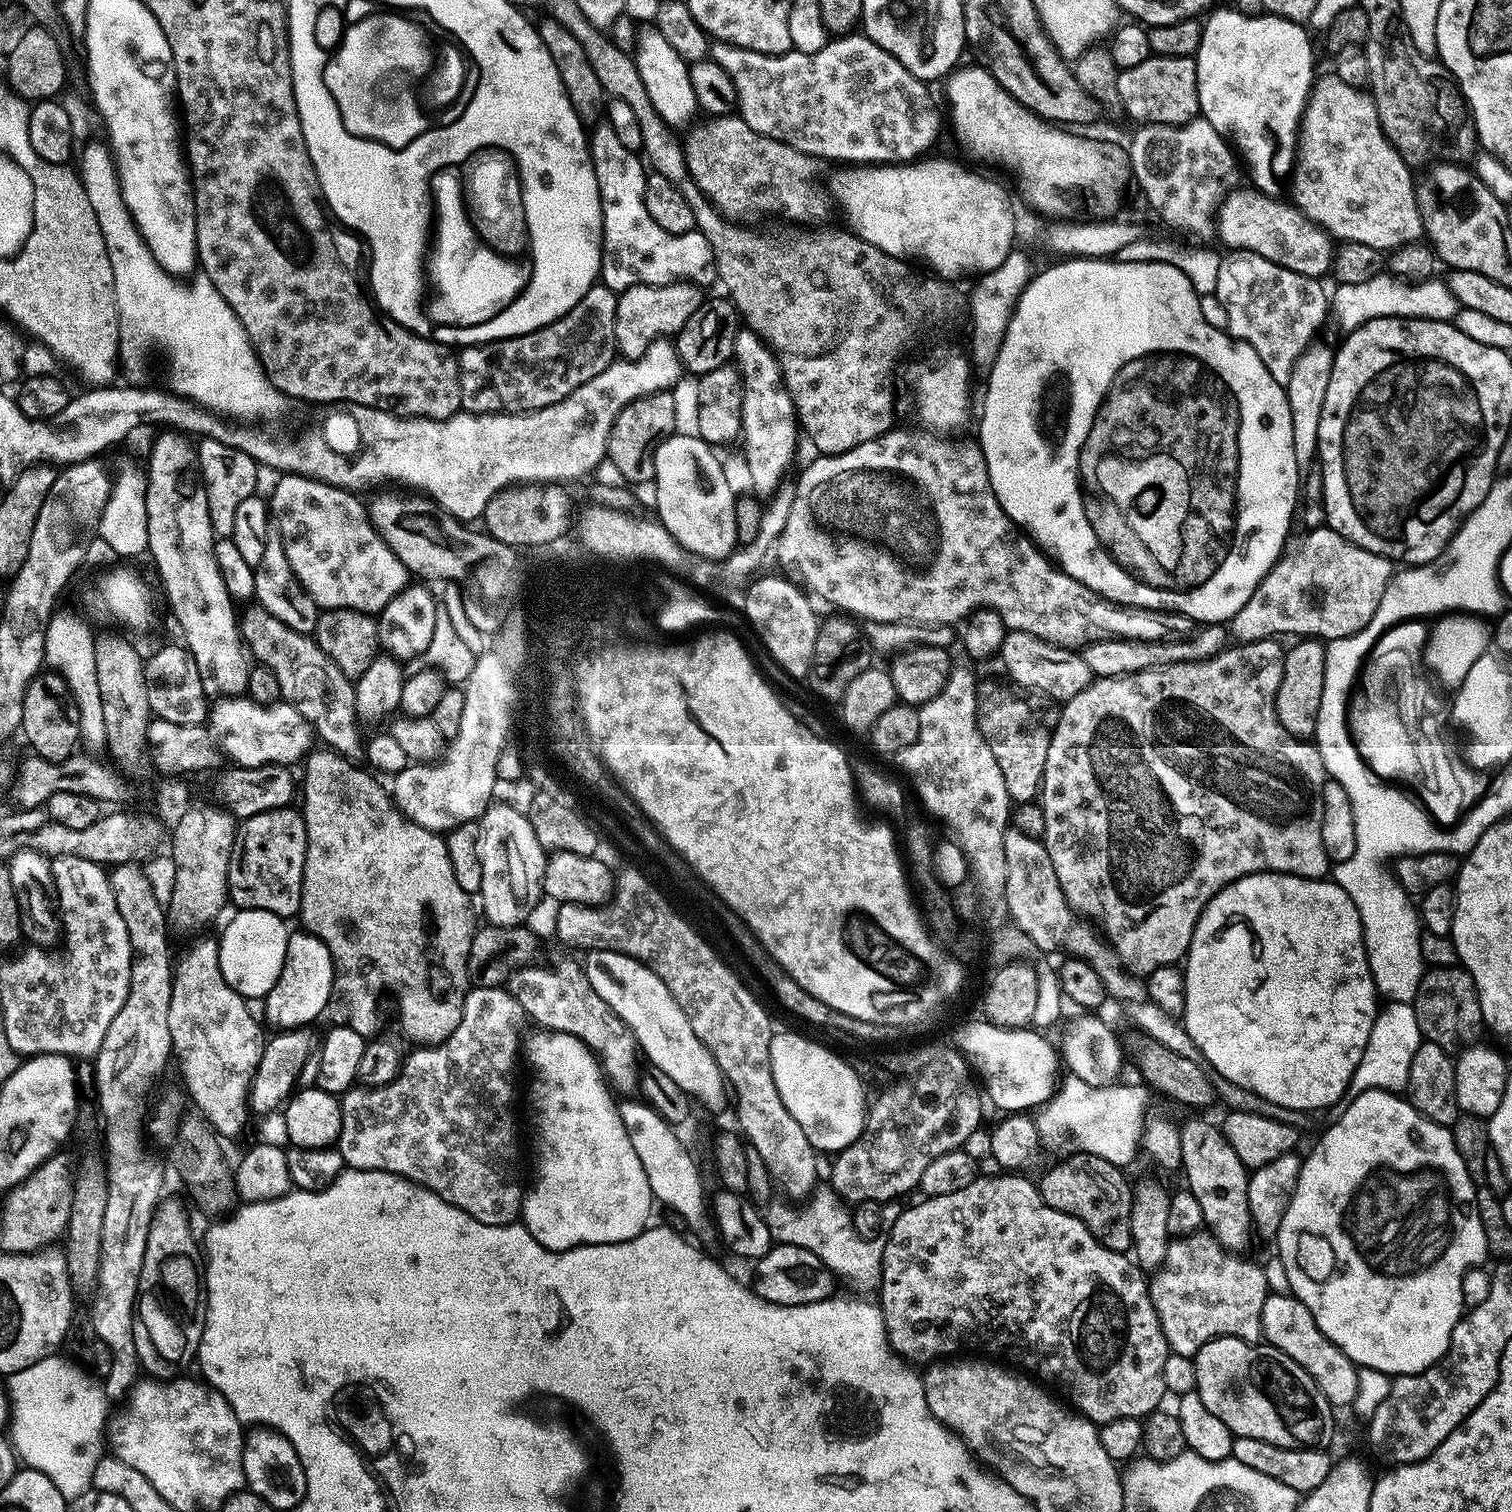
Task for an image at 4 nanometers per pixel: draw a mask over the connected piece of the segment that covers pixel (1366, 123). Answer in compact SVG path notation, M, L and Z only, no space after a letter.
M1335 74L1315 77L1304 115L1300 117L1300 130L1295 141L1296 169L1292 172L1290 200L1300 209L1300 213L1337 241L1395 250L1404 244L1419 241L1424 232L1424 218L1416 202L1416 184L1412 180L1413 169L1386 138L1371 95L1359 90L1359 87L1347 84Z

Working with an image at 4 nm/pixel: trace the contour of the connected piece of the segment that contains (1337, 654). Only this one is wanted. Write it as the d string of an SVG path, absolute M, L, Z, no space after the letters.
M1353 636L1338 638L1327 645L1326 686L1322 690L1322 706L1318 710L1318 726L1314 743L1318 749L1319 763L1328 770L1327 775L1339 783L1350 780L1352 776L1360 776L1366 771L1368 764L1360 764L1356 760L1356 752L1352 752L1352 744L1348 744L1348 736L1344 736L1344 692L1348 692L1348 680L1352 680L1352 672L1356 672L1356 660L1360 660L1360 650Z

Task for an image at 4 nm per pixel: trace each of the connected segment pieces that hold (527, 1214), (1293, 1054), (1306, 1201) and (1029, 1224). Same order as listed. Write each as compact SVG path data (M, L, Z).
M536 1030L536 1033L529 1040L527 1037L523 1041L522 1052L523 1055L528 1055L528 1064L532 1067L532 1108L536 1111L536 1125L532 1128L532 1140L536 1143L536 1177L532 1180L532 1188L530 1184L524 1194L522 1205L524 1227L530 1230L532 1237L543 1248L549 1248L555 1252L565 1252L578 1247L580 1244L617 1244L642 1234L644 1229L649 1227L651 1221L648 1219L652 1216L654 1197L650 1190L650 1182L646 1178L646 1170L642 1170L642 1162L638 1159L634 1146L630 1146L630 1134L626 1134L626 1126L620 1116L620 1108L618 1103L616 1104L615 1098L612 1097L613 1089L606 1083L601 1061L597 1059L592 1049L578 1038L574 1038L570 1034L547 1030Z
M1256 872L1253 876L1235 880L1205 906L1204 913L1198 918L1182 971L1186 990L1186 1010L1182 1025L1187 1039L1191 1047L1193 1044L1205 1056L1203 1059L1207 1064L1222 1074L1223 1078L1277 1103L1278 1106L1311 1114L1317 1111L1315 1108L1328 1108L1336 1103L1339 1105L1345 1099L1348 1084L1354 1078L1354 1070L1358 1070L1358 1062L1362 1062L1362 1050L1366 1050L1366 1041L1370 1039L1370 1030L1378 1011L1378 993L1368 965L1368 951L1364 945L1364 927L1360 915L1350 894L1346 894L1342 886L1328 878L1307 880L1281 872Z
M1375 1088L1351 1097L1343 1108L1344 1113L1321 1134L1320 1141L1312 1148L1312 1153L1303 1157L1296 1189L1290 1198L1290 1206L1274 1237L1276 1248L1280 1251L1277 1252L1278 1258L1282 1266L1286 1266L1286 1278L1290 1278L1291 1295L1300 1300L1306 1306L1306 1310L1310 1310L1310 1314L1314 1314L1318 1330L1322 1330L1322 1334L1326 1334L1326 1338L1330 1338L1330 1342L1334 1342L1338 1350L1345 1352L1353 1364L1360 1368L1373 1368L1385 1372L1389 1378L1425 1372L1433 1364L1439 1364L1440 1359L1448 1353L1454 1326L1465 1311L1463 1276L1471 1268L1483 1265L1483 1260L1489 1259L1490 1256L1486 1230L1482 1230L1482 1218L1476 1205L1477 1185L1472 1183L1466 1170L1466 1162L1462 1162L1462 1154L1458 1154L1454 1146L1451 1131L1445 1125L1427 1120L1403 1095Z
M980 1174L975 1180L969 1180L968 1185L962 1190L954 1190L952 1194L920 1198L917 1204L910 1205L893 1224L891 1221L890 1231L886 1236L888 1244L883 1245L884 1261L878 1281L878 1289L880 1288L878 1307L884 1315L888 1342L893 1351L908 1362L916 1362L912 1360L932 1362L937 1358L956 1354L952 1352L958 1351L961 1344L964 1348L973 1348L976 1351L973 1353L983 1354L988 1358L1005 1356L1016 1364L1025 1364L1029 1368L1027 1371L1037 1372L1032 1374L1039 1377L1041 1381L1049 1380L1044 1382L1064 1388L1065 1394L1072 1399L1071 1407L1097 1426L1114 1422L1114 1418L1148 1417L1151 1412L1157 1411L1163 1405L1160 1403L1163 1402L1164 1396L1166 1397L1164 1367L1170 1349L1160 1329L1158 1314L1148 1293L1150 1280L1146 1272L1135 1259L1129 1258L1125 1253L1115 1252L1099 1244L1094 1234L1090 1234L1090 1230L1086 1230L1086 1226L1078 1218L1046 1206L1039 1187L1033 1181L1031 1184L1026 1177L1020 1176L1024 1174L1000 1175L1004 1176Z

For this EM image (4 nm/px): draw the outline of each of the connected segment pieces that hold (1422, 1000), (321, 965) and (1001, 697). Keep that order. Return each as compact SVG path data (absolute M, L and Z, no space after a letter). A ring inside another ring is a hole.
M1463 966L1428 968L1420 980L1418 994L1411 1005L1424 1040L1449 1050L1456 1050L1461 1046L1471 1046L1481 1039L1480 1028L1482 1032L1484 1024L1482 1006L1478 1002L1474 978Z
M303 930L293 931L288 937L285 964L278 975L277 984L263 998L265 1021L272 1023L276 1030L311 1025L311 1020L323 1014L331 996L334 996L334 973L330 950L326 950L319 936L311 936Z
M984 679L977 683L978 730L982 738L986 738L986 746L990 746L998 762L998 770L1002 770L1002 778L1006 778L1009 801L1032 802L1039 797L1040 785L1044 782L1050 728L1032 713L1031 706L1019 696L1021 693L1015 687L1004 684L999 684L996 680Z

